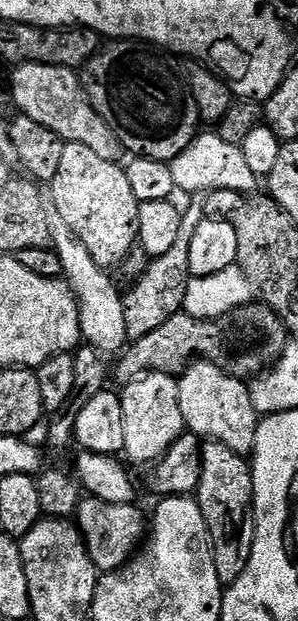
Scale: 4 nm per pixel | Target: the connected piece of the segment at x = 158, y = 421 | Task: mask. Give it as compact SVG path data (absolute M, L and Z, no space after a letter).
M147 371L127 382L121 388L124 405L124 452L134 463L153 464L165 455L166 450L184 433L186 422L180 413L178 381L173 375Z

